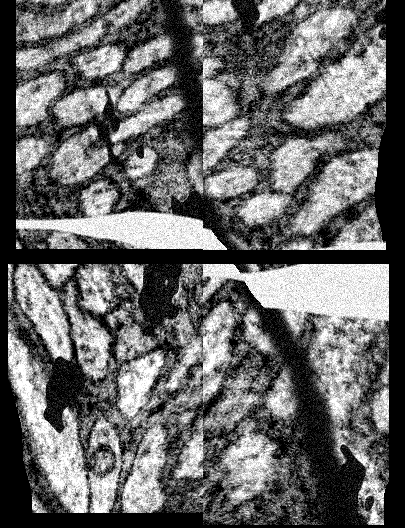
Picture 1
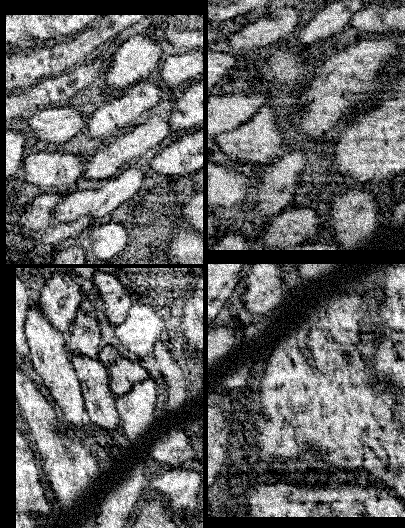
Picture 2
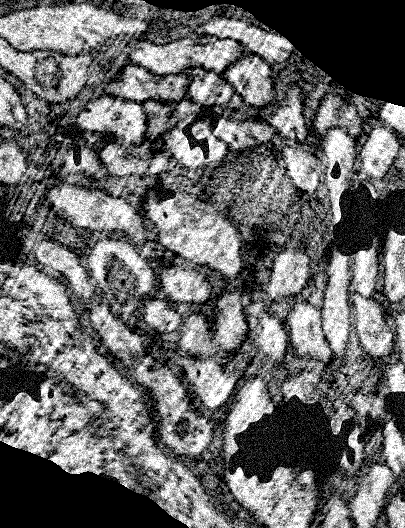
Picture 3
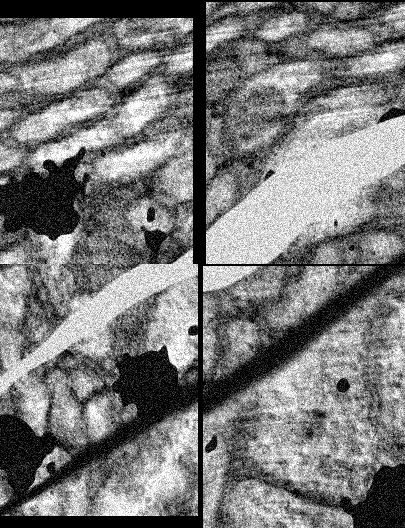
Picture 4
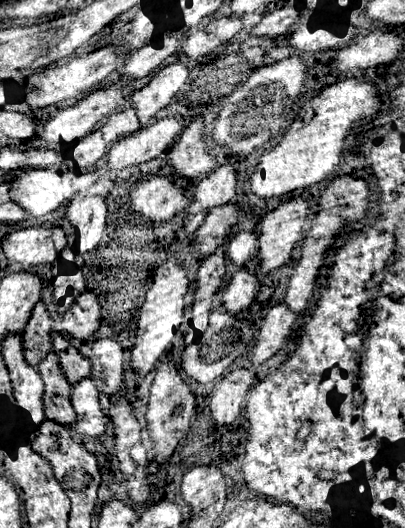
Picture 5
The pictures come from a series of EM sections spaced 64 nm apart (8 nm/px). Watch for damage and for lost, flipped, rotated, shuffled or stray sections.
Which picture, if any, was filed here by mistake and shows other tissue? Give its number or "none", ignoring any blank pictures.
none

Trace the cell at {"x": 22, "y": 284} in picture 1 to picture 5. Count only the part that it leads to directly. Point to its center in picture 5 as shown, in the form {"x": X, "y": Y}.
{"x": 26, "y": 382}

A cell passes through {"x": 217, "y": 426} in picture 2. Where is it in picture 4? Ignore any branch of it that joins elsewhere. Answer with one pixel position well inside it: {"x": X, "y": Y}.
{"x": 209, "y": 459}

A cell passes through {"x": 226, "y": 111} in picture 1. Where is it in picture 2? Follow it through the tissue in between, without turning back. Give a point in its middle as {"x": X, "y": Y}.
{"x": 260, "y": 139}

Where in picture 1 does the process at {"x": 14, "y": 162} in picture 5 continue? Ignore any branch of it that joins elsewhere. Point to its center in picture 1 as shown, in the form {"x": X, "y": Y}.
{"x": 78, "y": 108}

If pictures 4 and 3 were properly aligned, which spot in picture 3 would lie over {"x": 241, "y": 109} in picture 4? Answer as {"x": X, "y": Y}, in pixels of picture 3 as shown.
{"x": 326, "y": 379}

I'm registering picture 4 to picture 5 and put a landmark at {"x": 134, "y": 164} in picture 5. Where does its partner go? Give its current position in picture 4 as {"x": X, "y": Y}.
{"x": 105, "y": 186}

